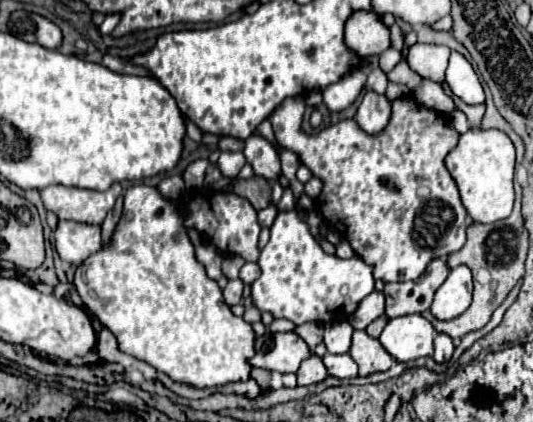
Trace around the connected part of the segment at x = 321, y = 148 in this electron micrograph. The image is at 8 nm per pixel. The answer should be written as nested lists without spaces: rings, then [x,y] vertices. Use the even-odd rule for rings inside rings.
[[[401,97],[393,101],[393,115],[387,129],[375,137],[361,131],[353,119],[325,127],[319,135],[305,135],[301,133],[301,117],[291,113],[285,117],[285,101],[271,113],[269,121],[277,145],[295,151],[301,163],[323,181],[315,209],[325,217],[331,229],[345,235],[359,257],[375,267],[375,279],[383,283],[415,281],[433,259],[459,251],[465,245],[467,211],[461,205],[455,181],[443,165],[443,157],[457,145],[459,133],[455,133],[439,113],[419,107],[411,97]]]

